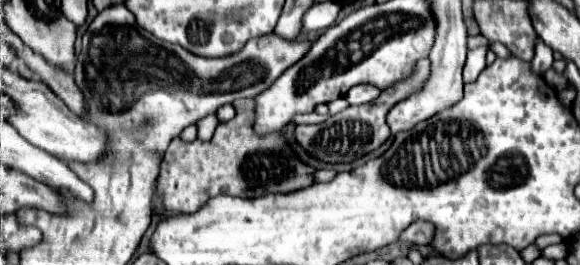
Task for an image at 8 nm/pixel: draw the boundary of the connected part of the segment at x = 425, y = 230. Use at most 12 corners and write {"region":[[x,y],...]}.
{"region":[[414,221],[400,235],[412,245],[428,245],[434,225]]}

